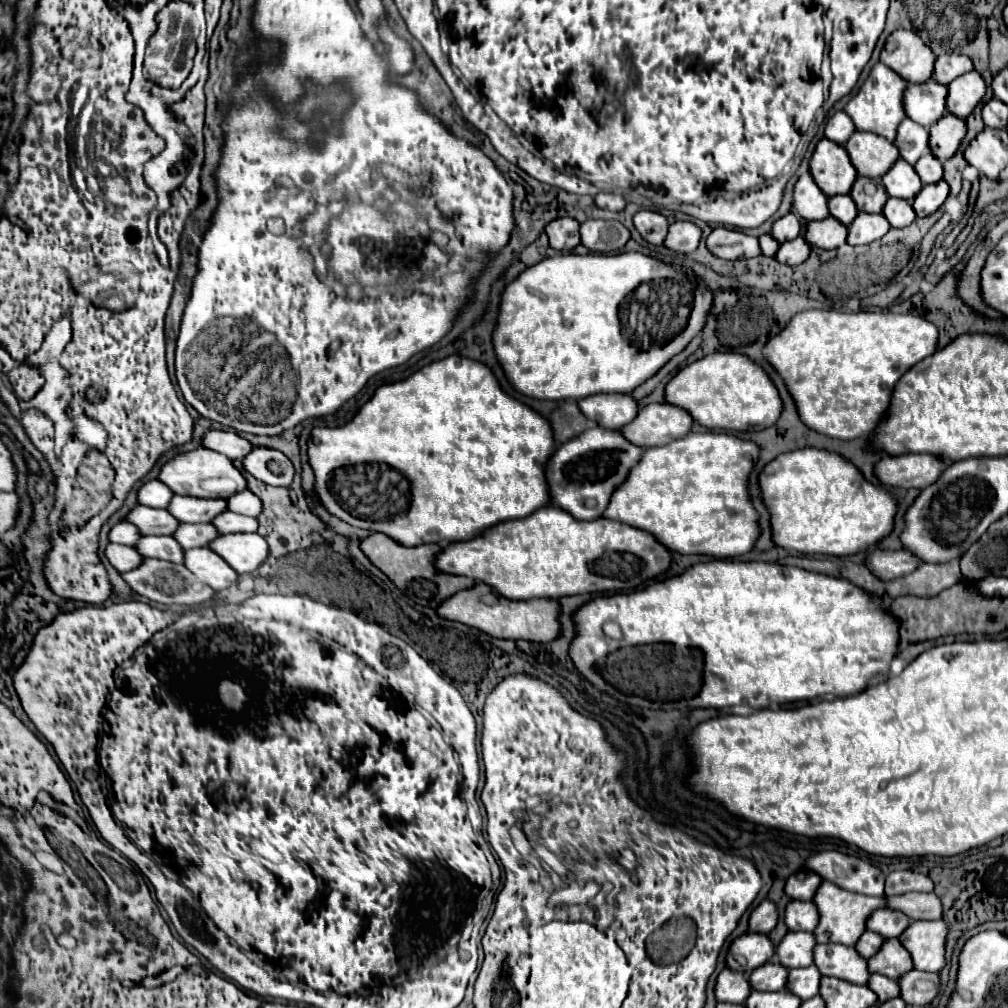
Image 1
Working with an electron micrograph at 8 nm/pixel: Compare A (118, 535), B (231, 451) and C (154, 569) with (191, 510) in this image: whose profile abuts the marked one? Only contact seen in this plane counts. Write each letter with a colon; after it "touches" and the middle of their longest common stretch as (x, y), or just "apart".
A: apart
B: apart
C: apart

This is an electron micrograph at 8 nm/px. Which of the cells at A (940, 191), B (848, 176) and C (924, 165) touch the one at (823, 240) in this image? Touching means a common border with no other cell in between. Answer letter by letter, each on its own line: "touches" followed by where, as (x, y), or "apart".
A: apart
B: apart
C: apart

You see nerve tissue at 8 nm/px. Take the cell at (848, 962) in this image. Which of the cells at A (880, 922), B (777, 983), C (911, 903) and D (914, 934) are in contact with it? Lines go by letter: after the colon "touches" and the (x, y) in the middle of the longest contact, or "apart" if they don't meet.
A: apart
B: apart
C: apart
D: apart

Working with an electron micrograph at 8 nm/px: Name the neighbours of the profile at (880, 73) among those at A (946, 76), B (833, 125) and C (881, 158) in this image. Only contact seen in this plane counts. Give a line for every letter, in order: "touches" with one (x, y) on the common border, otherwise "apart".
A: apart
B: touches (850, 118)
C: touches (875, 134)

